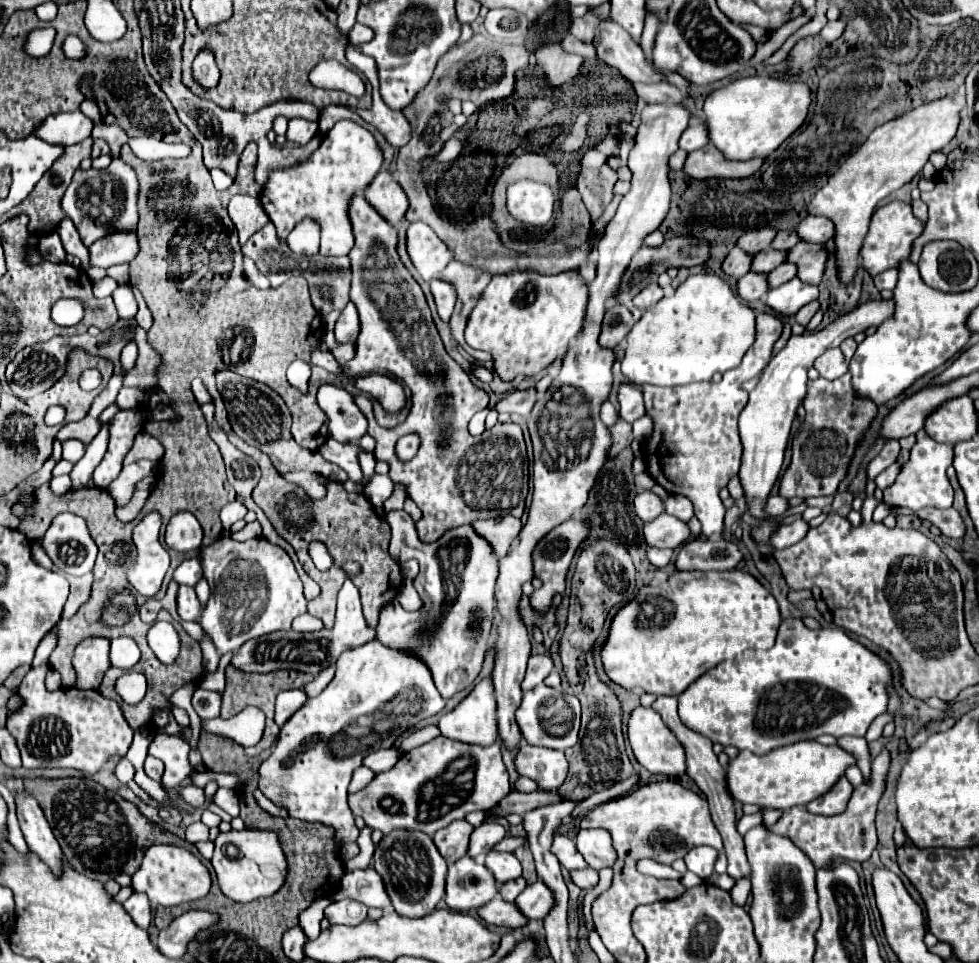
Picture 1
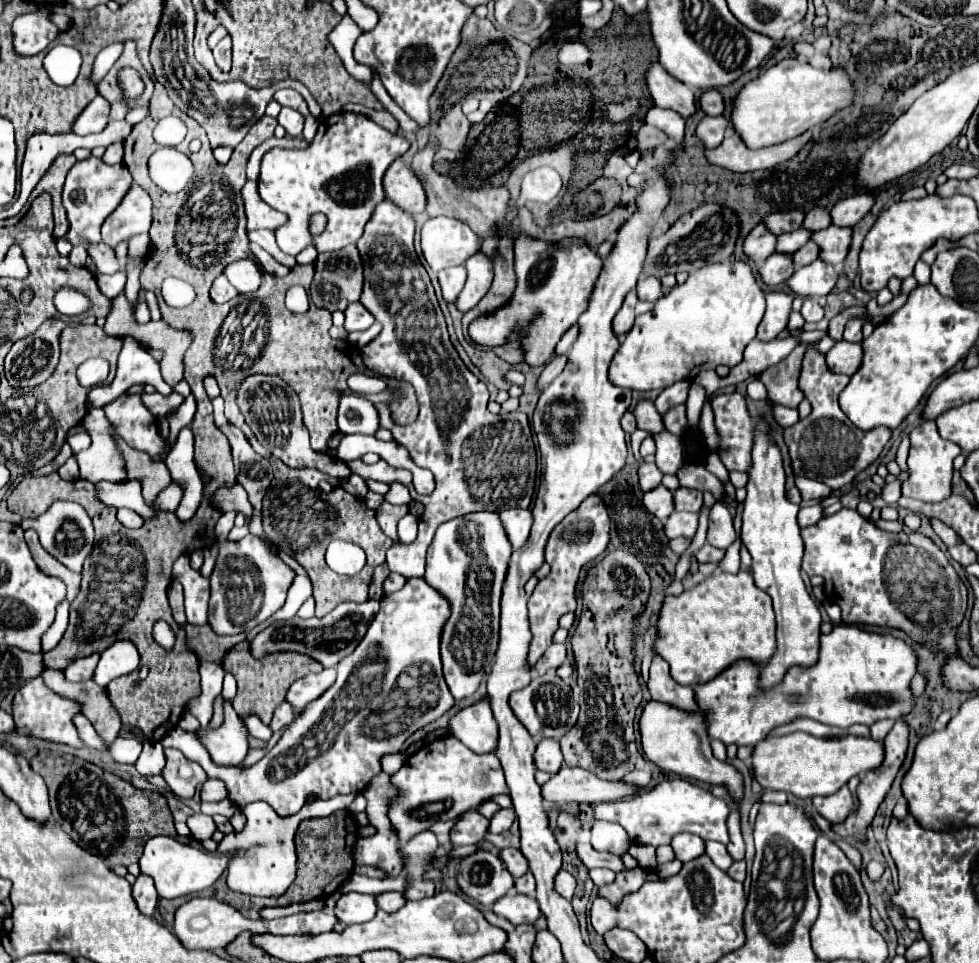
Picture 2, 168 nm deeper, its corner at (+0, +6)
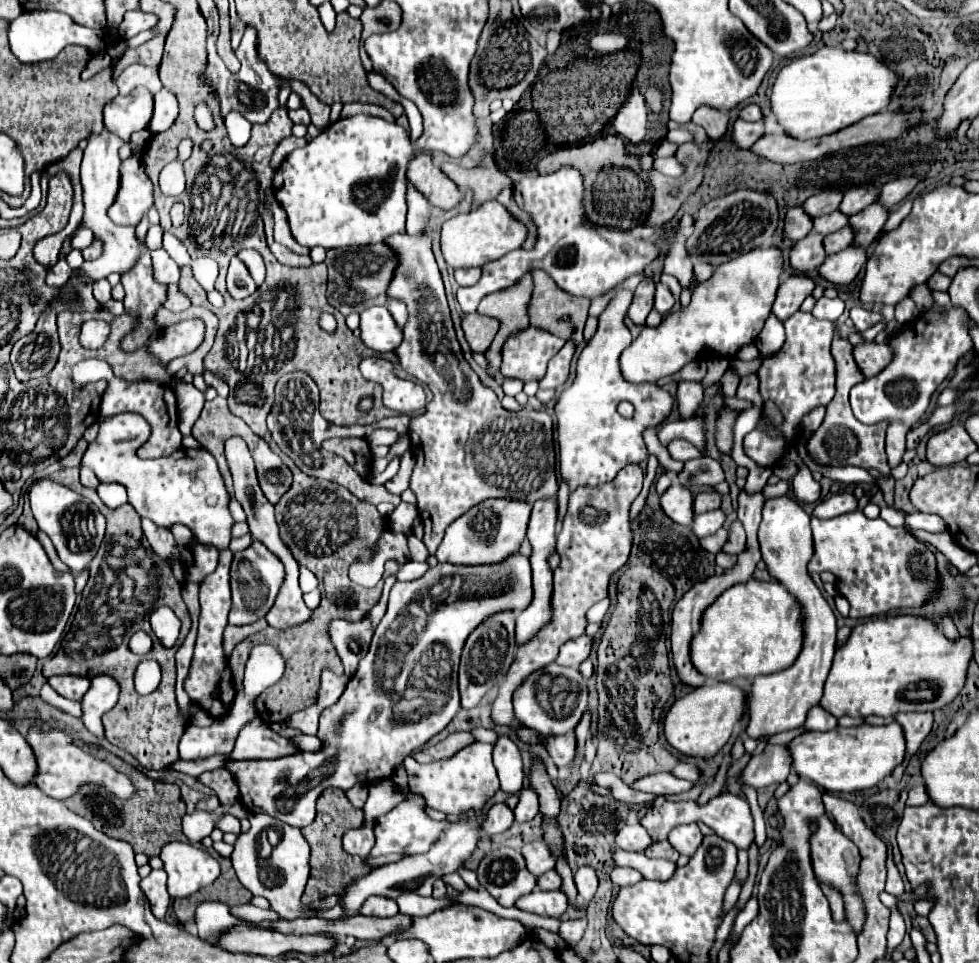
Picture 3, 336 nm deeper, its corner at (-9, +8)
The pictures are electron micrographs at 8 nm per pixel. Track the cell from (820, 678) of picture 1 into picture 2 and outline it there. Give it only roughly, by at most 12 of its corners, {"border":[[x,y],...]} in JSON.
{"border":[[834,625],[818,665],[758,689],[734,661],[694,687],[710,739],[754,747],[798,717],[848,729],[914,707],[916,657]]}

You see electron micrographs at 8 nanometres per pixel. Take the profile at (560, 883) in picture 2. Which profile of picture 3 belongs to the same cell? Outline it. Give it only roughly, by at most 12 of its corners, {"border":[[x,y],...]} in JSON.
{"border":[[593,867],[575,873],[579,897],[591,901],[599,885]]}

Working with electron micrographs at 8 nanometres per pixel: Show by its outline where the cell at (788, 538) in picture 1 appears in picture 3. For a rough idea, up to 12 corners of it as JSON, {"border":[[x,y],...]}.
{"border":[[851,491],[835,493],[815,507],[819,519],[833,519],[857,509]]}

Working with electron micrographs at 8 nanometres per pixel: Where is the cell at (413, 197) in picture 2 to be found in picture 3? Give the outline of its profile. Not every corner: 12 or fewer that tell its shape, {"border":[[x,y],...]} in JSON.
{"border":[[423,151],[407,179],[439,209],[453,209],[465,193]]}

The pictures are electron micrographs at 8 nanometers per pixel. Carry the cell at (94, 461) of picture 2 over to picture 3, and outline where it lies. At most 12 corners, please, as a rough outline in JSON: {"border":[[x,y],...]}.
{"border":[[139,413],[99,423],[81,465],[141,517],[227,549],[233,517],[205,447],[143,461]]}

